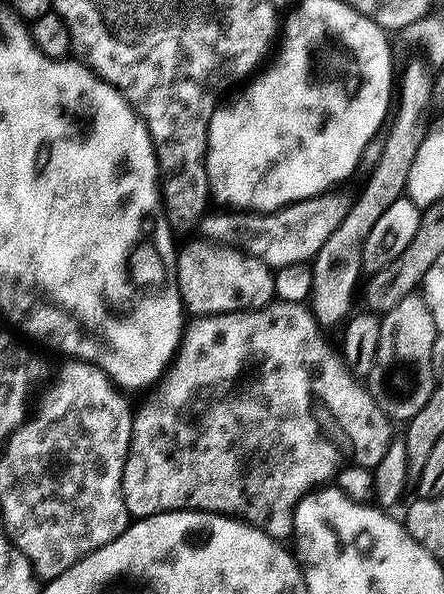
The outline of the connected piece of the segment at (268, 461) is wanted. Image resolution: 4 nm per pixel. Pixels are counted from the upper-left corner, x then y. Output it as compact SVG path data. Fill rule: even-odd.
M275 300L269 305L261 305L258 309L244 309L241 313L218 313L215 317L194 317L185 326L182 335L182 344L169 371L165 374L162 390L158 398L147 407L143 413L133 416L130 426L130 450L124 463L124 475L122 476L122 498L126 504L126 512L131 518L141 519L160 515L161 513L175 513L181 509L193 509L203 513L221 513L231 517L237 517L262 529L274 540L285 542L294 536L294 506L290 501L290 405L304 405L306 397L300 397L298 389L306 393L306 389L312 391L312 399L315 403L322 401L326 404L328 412L334 416L334 421L350 433L350 445L354 448L353 464L363 465L368 470L373 470L384 459L384 453L388 451L392 434L392 422L384 411L372 399L369 388L362 384L346 368L345 361L337 352L332 353L325 339L322 338L323 330L315 320L313 312L305 304L297 301Z

